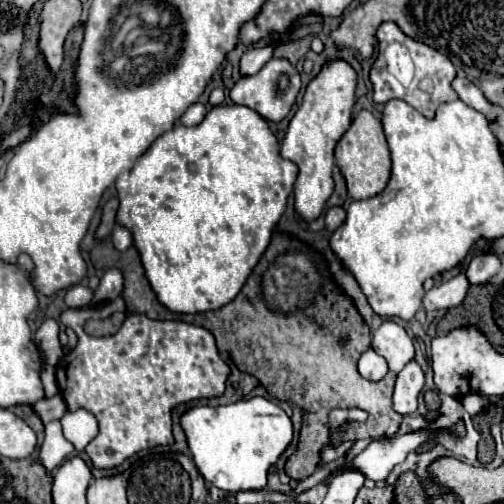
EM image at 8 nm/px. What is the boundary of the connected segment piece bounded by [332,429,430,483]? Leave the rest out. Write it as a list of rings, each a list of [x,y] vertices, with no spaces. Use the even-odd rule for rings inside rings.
[[[430,429],[418,431],[418,433],[408,433],[408,435],[396,435],[396,437],[384,437],[384,439],[374,439],[362,453],[358,453],[352,461],[340,465],[334,469],[332,477],[338,473],[344,473],[348,469],[362,473],[366,479],[378,483],[386,481],[388,475],[396,465],[400,465],[408,453],[416,451],[426,439],[430,437]]]

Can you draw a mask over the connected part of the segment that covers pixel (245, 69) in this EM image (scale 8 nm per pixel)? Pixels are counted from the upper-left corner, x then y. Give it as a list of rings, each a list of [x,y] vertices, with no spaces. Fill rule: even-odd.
[[[254,47],[254,49],[248,49],[244,55],[242,55],[242,61],[240,61],[240,75],[246,77],[246,75],[256,75],[270,59],[272,59],[272,47]]]

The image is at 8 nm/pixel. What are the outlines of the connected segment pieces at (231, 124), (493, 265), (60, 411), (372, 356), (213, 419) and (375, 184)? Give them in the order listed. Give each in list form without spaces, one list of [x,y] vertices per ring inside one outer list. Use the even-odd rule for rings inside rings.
[[[218,105],[218,107],[212,107],[208,111],[208,115],[204,117],[202,123],[198,123],[194,127],[176,125],[174,129],[160,135],[148,147],[148,151],[136,161],[130,175],[126,179],[116,181],[118,199],[120,199],[120,209],[118,209],[116,219],[118,219],[120,225],[124,225],[126,229],[132,231],[134,245],[138,247],[144,269],[146,269],[146,277],[148,277],[154,293],[158,295],[160,303],[164,307],[168,307],[170,311],[176,311],[176,313],[204,313],[204,311],[218,309],[218,307],[224,307],[226,303],[230,303],[240,293],[242,285],[246,283],[252,269],[256,267],[262,253],[266,251],[266,247],[268,247],[268,243],[270,243],[270,239],[276,231],[276,225],[278,225],[278,221],[280,221],[280,217],[286,209],[286,201],[288,201],[288,195],[292,193],[296,177],[298,177],[298,167],[292,161],[286,161],[286,159],[280,157],[280,145],[278,145],[274,133],[270,131],[268,123],[256,111],[252,111],[248,107]]]
[[[486,253],[486,255],[478,255],[470,261],[468,269],[466,269],[466,279],[470,285],[484,285],[488,283],[490,277],[494,277],[500,269],[500,259],[494,253]]]
[[[56,395],[52,399],[40,399],[40,403],[34,405],[34,411],[42,419],[42,423],[50,423],[62,419],[62,415],[66,413],[66,403],[60,395]]]
[[[368,349],[358,361],[358,371],[370,381],[380,381],[388,373],[388,365],[374,349]]]
[[[252,397],[232,405],[208,407],[200,405],[186,411],[180,419],[194,463],[206,483],[226,491],[258,491],[266,487],[266,477],[272,465],[292,443],[292,419],[276,403],[264,397]]]
[[[360,111],[350,129],[342,135],[342,139],[336,145],[336,163],[346,179],[348,185],[348,193],[352,199],[368,199],[378,195],[388,179],[390,179],[390,151],[388,151],[388,143],[382,131],[382,121],[370,113],[370,111]]]

